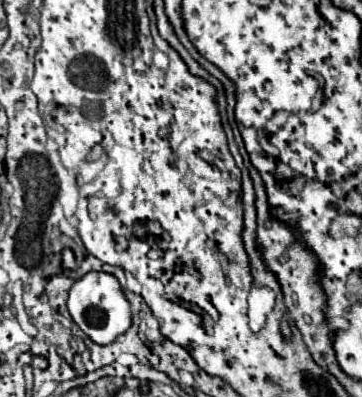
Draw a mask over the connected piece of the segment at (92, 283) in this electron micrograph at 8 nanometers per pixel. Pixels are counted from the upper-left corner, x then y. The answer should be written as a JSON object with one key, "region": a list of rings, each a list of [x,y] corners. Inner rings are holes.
{"region":[[[90,271],[82,279],[78,279],[68,297],[68,311],[74,319],[74,323],[98,345],[110,345],[114,339],[128,331],[130,327],[130,303],[126,301],[120,283],[110,273],[96,273]]]}

